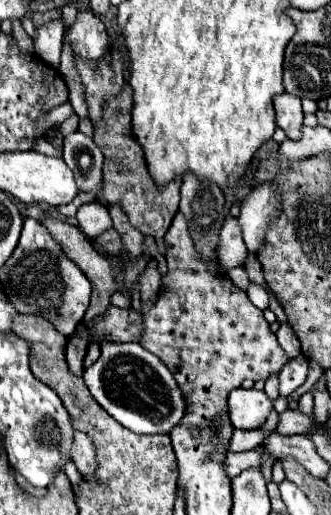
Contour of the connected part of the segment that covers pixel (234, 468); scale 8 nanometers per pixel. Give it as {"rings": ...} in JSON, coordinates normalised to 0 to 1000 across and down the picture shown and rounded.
{"rings":[[[795,866],[770,870],[770,874],[752,874],[752,878],[728,878],[728,882],[704,882],[704,878],[686,878],[680,889],[674,889],[674,901],[680,901],[680,920],[692,928],[704,928],[710,920],[746,913],[746,909],[770,909],[770,905],[789,905],[789,885],[782,878],[807,882]]]}

